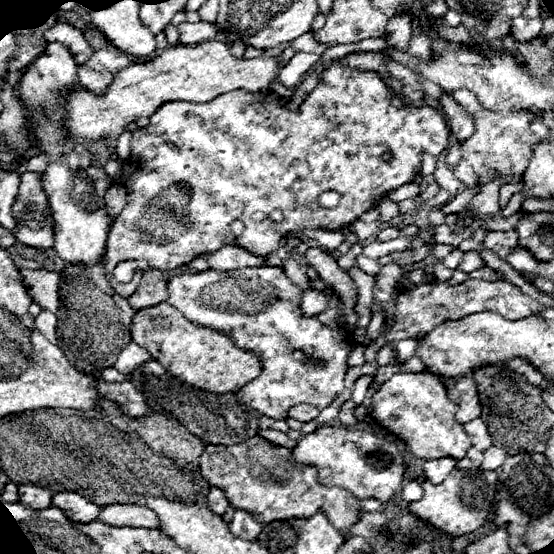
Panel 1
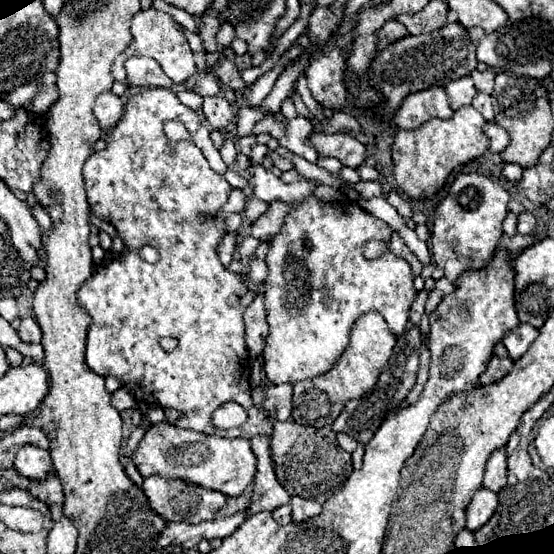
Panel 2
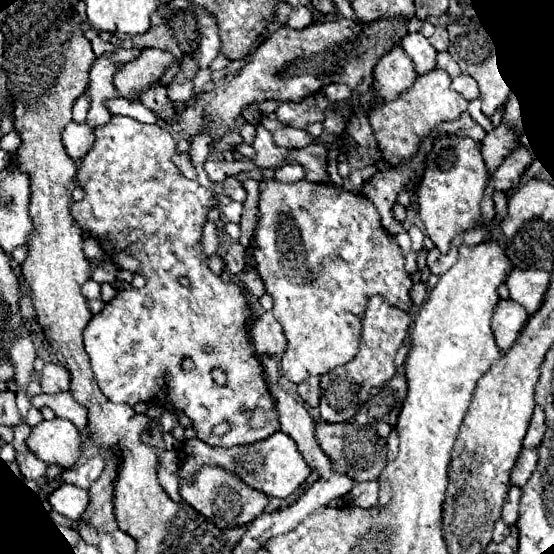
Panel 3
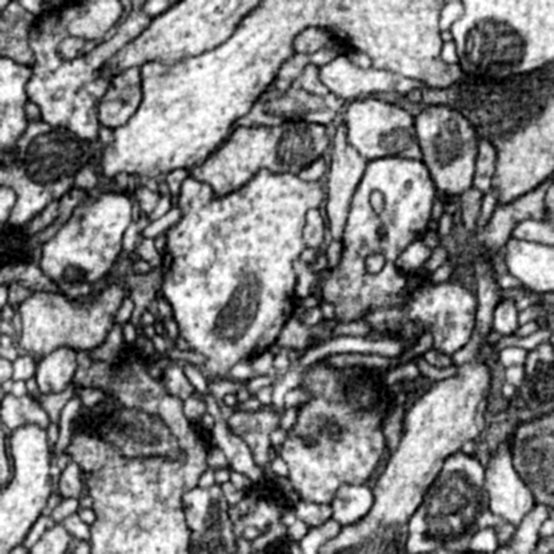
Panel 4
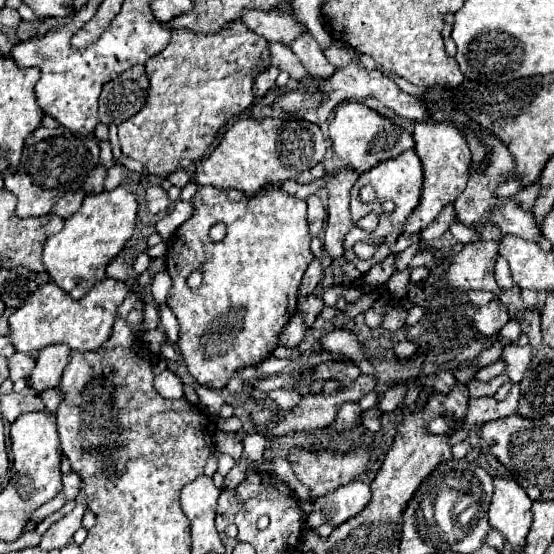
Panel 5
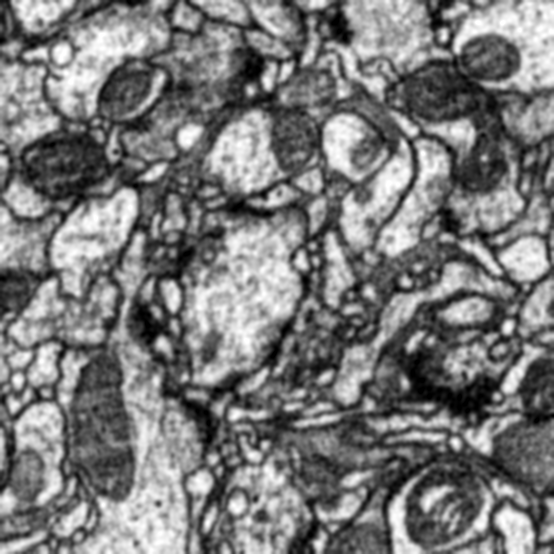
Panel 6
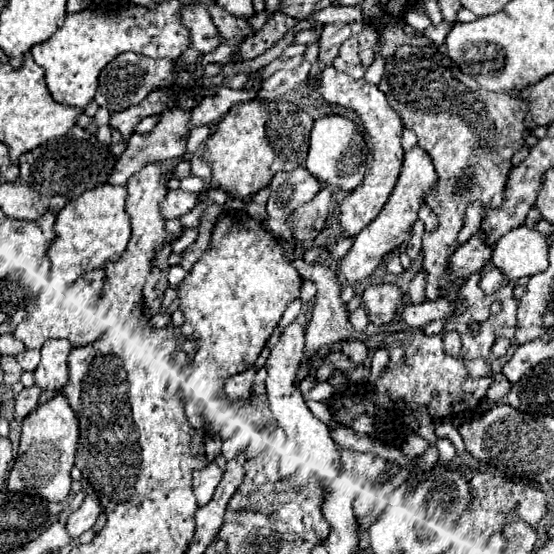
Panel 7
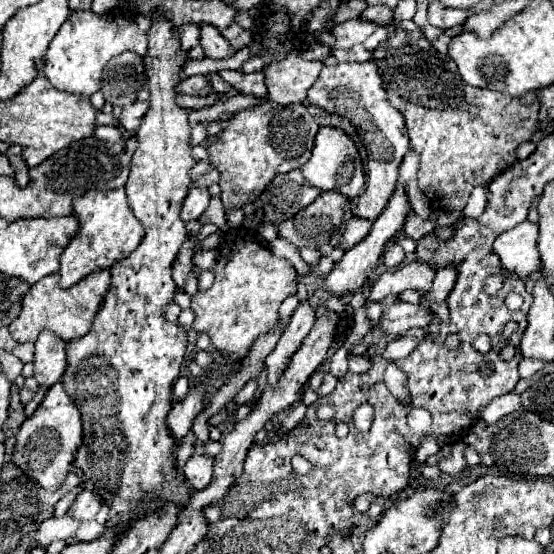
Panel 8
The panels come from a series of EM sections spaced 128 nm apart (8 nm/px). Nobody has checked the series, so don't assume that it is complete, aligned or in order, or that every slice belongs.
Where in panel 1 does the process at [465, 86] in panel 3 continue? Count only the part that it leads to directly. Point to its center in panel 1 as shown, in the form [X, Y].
[436, 471]

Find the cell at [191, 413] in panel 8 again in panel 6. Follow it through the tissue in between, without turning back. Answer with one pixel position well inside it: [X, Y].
[234, 312]

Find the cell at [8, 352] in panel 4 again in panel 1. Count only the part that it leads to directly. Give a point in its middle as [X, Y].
[474, 456]

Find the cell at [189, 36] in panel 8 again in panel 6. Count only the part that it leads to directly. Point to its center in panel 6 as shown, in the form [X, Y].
[106, 38]

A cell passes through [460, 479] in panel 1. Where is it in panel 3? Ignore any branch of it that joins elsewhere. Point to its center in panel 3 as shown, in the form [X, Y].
[475, 47]

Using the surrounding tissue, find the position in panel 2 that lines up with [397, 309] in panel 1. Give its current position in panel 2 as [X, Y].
[323, 161]

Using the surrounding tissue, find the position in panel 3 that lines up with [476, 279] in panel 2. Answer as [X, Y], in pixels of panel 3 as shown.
[472, 238]

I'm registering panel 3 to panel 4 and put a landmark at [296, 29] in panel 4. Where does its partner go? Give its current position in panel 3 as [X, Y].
[409, 488]

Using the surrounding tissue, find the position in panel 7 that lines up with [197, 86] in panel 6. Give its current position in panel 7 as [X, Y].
[192, 83]

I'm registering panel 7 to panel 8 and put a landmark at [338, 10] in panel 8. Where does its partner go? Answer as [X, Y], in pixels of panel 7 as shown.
[333, 7]

